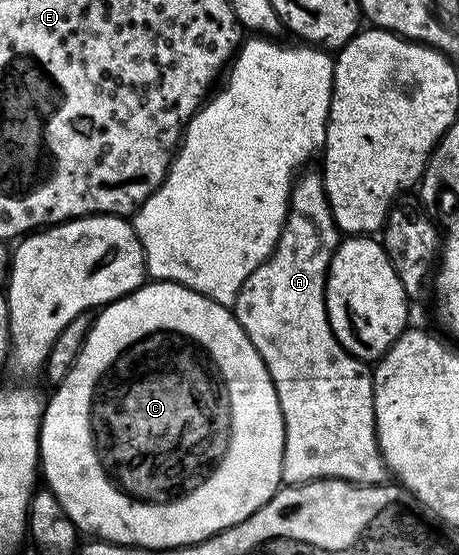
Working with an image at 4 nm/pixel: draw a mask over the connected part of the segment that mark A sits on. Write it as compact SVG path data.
M319 173L299 177L292 188L288 217L284 219L280 240L274 252L245 277L244 287L236 293L234 313L246 332L250 344L262 356L266 372L274 384L284 421L285 483L302 486L322 478L337 478L362 486L374 486L389 477L388 464L376 439L373 371L365 363L342 348L334 336L326 308L326 284L332 257L340 247L342 235L330 212L324 180Z

